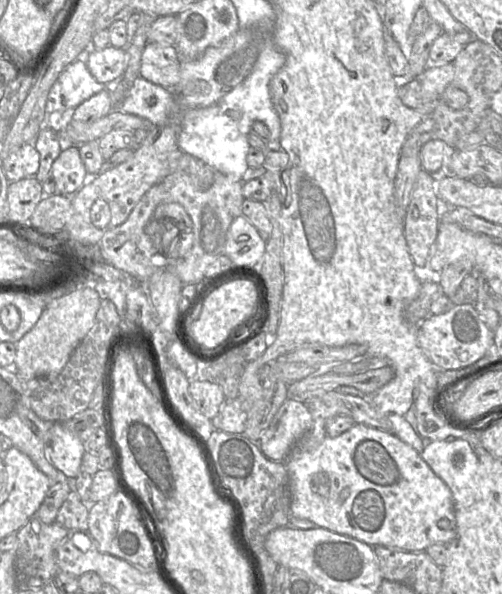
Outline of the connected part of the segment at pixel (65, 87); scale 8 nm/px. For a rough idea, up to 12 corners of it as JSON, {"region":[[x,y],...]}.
{"region":[[86,54],[60,74],[46,113],[74,110],[116,82],[99,83]]}

